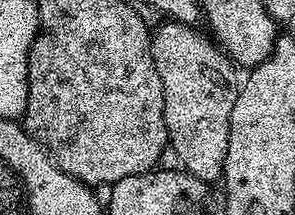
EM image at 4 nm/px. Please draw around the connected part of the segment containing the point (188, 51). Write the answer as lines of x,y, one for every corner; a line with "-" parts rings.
171,20
161,21
161,26
151,31
152,36
152,55
154,56
154,68
158,68
158,80
162,80
162,88
164,89
164,115
166,116
166,132
168,133
168,146
176,153
176,158
181,167
189,174
192,174
198,180
205,184
212,182
219,183
224,177
224,161
226,160
226,148
228,147
228,133
230,132
230,111
234,108
234,100
236,99
236,91
241,85
241,75
238,73
237,67
231,58
220,48
219,45
207,33
199,34
193,25
182,22
174,22

